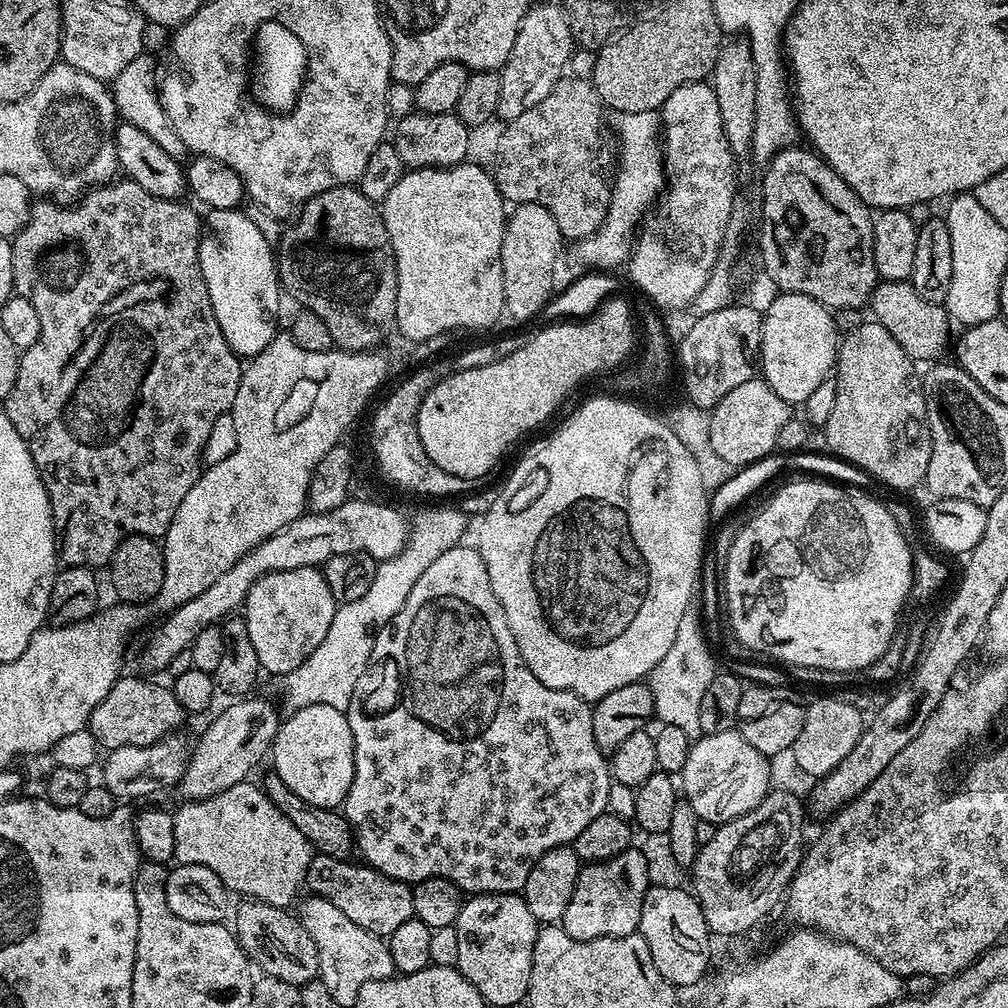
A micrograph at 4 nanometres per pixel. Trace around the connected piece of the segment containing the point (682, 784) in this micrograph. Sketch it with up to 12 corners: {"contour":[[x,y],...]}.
{"contour":[[739,730],[701,735],[678,774],[714,825],[768,796],[769,757]]}

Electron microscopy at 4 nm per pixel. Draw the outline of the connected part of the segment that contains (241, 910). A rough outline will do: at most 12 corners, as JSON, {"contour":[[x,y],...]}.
{"contour":[[244,898],[236,938],[263,975],[319,977],[318,946],[288,908]]}

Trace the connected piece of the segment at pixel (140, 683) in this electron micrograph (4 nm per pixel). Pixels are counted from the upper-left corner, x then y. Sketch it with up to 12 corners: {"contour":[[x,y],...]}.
{"contour":[[121,675],[86,728],[99,747],[150,746],[186,719],[171,687]]}

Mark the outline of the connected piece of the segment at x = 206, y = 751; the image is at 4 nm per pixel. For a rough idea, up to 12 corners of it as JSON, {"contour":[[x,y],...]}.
{"contour":[[236,698],[190,748],[178,792],[238,786],[276,743],[271,699]]}

